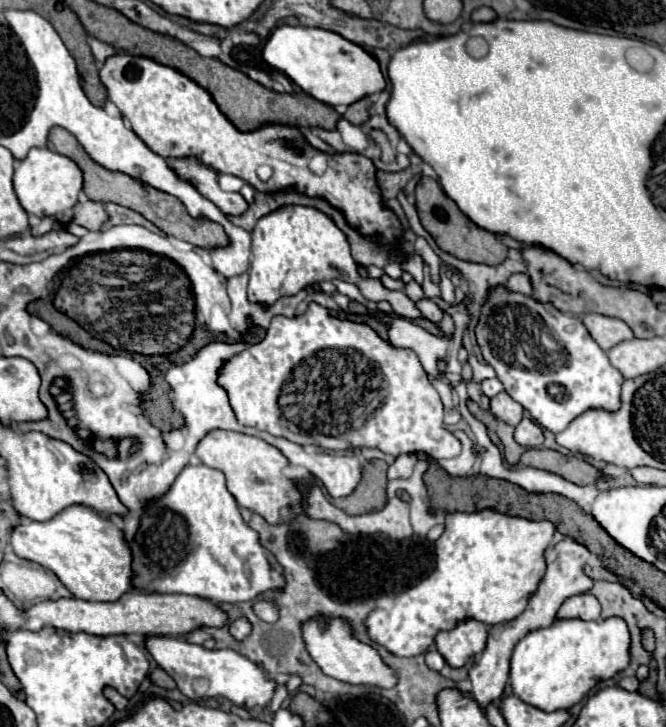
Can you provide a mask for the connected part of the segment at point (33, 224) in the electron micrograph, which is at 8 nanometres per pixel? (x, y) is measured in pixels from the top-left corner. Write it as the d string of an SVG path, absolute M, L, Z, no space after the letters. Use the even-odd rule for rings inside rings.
M29 215L29 227L31 227L31 233L33 235L45 235L51 229L61 229L57 225L57 219L55 217L41 219L41 217L35 217L35 215Z

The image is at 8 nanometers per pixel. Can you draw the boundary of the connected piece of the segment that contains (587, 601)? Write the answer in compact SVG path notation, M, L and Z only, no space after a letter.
M583 593L583 595L575 595L569 597L561 609L559 609L559 619L585 619L585 621L595 621L601 615L601 605L597 603L597 599L593 599L591 593Z

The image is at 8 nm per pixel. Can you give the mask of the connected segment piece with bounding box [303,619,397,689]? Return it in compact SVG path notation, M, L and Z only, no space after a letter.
M331 619L327 625L319 623L319 621L307 621L303 625L303 639L305 639L305 645L307 645L313 661L329 677L335 677L339 681L353 683L353 685L365 683L365 685L377 685L377 687L385 687L385 689L389 689L397 683L393 671L383 663L379 653L373 647L359 643L353 637L349 625L341 619Z

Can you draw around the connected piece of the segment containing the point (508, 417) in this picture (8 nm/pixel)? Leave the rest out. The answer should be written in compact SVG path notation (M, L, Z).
M505 391L503 393L499 393L499 395L495 395L493 399L491 399L491 411L493 411L493 415L497 417L497 419L501 419L501 421L505 421L507 425L517 425L521 419L523 419L523 415L525 415L525 409L515 401L515 399L511 399Z

